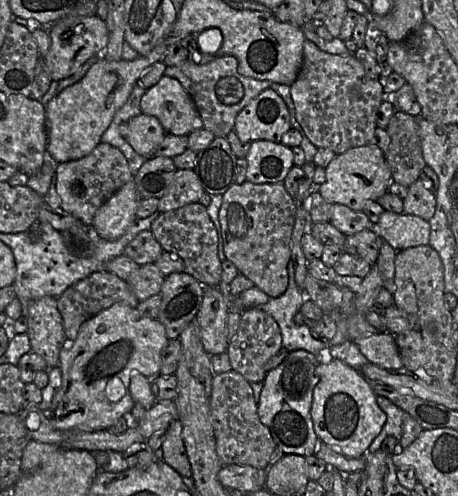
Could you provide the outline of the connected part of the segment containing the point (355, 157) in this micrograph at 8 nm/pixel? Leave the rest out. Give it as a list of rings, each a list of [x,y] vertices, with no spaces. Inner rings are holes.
[[[371,144],[356,147],[337,154],[325,167],[325,181],[318,193],[331,204],[343,204],[355,211],[362,211],[364,202],[377,201],[388,191],[391,171],[385,153]]]

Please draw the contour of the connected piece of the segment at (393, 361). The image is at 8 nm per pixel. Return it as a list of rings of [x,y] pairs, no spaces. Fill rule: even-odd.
[[[380,332],[354,341],[368,362],[387,370],[403,367],[395,336]]]

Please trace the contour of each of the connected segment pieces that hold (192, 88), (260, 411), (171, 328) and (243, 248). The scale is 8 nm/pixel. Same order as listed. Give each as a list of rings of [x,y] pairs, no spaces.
[[[220,56],[207,64],[198,65],[190,59],[176,66],[168,66],[164,76],[177,79],[193,99],[202,118],[203,128],[216,137],[226,137],[234,130],[238,113],[273,82],[245,77],[238,73],[238,61],[234,56]]]
[[[305,350],[290,351],[284,361],[267,372],[257,403],[257,414],[276,444],[286,455],[314,455],[320,440],[315,433],[310,410],[313,391],[318,383],[315,368],[318,357]]]
[[[186,272],[165,276],[160,295],[162,303],[157,319],[164,325],[167,337],[179,338],[184,328],[195,320],[205,287]]]
[[[248,180],[233,184],[223,195],[219,210],[219,222],[224,240],[224,253],[238,269],[239,273],[250,279],[257,288],[270,298],[280,297],[288,286],[288,261],[291,257],[290,241],[295,224],[295,200],[284,188],[283,182],[255,184]]]

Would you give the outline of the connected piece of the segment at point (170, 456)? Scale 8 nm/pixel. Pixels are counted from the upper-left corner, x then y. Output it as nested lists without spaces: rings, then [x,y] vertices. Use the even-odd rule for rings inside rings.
[[[175,419],[167,428],[162,444],[163,461],[174,468],[184,479],[192,478],[192,469],[182,438],[182,424]]]

